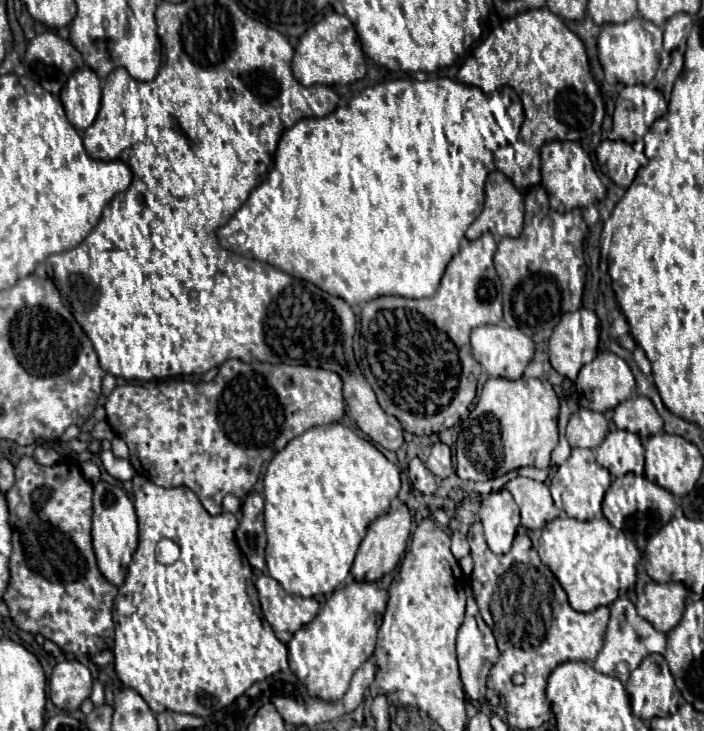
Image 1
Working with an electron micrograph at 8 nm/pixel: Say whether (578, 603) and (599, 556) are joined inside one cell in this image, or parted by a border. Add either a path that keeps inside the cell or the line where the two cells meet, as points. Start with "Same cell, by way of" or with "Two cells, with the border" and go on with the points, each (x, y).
Same cell, by way of (580, 569), (592, 569)

